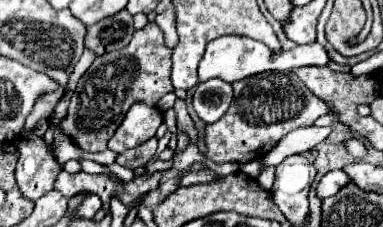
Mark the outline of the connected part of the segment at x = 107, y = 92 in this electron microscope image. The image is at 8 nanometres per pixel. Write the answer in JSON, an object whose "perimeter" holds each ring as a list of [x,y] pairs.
{"perimeter":[[[148,23],[144,29],[134,31],[132,41],[124,49],[96,57],[76,85],[68,115],[62,121],[62,133],[80,149],[104,151],[108,139],[136,101],[154,107],[162,95],[174,91],[170,83],[170,55],[172,49],[164,45],[162,31],[156,23]]]}

